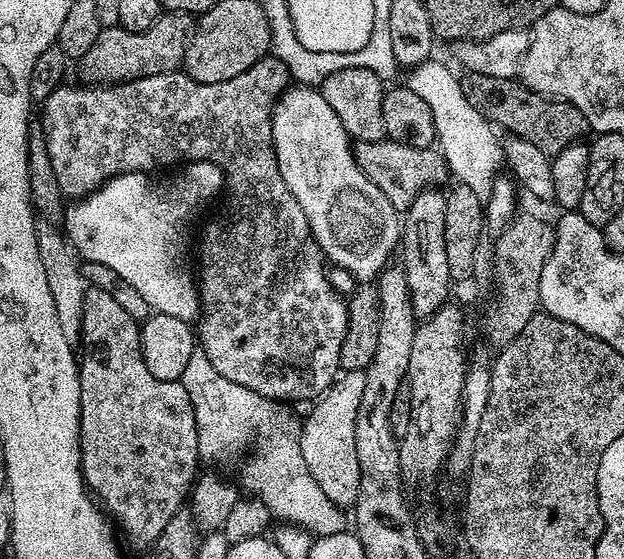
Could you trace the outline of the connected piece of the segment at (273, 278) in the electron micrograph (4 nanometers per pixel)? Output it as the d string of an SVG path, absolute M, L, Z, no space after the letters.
M274 55L264 57L254 67L242 71L242 75L234 75L234 79L226 79L226 83L198 83L190 79L187 73L163 73L139 77L133 81L122 81L115 85L94 85L91 83L61 83L53 93L42 102L44 117L42 126L49 147L51 166L54 167L55 178L65 198L79 199L99 189L104 182L119 173L148 173L160 171L163 165L176 165L190 161L212 161L224 173L224 183L228 202L224 205L220 217L216 217L208 225L204 238L200 241L200 265L198 261L198 288L200 291L200 315L198 318L198 345L210 359L214 371L230 383L239 383L242 387L250 387L258 395L267 397L273 402L278 401L308 401L319 398L328 392L332 382L341 372L340 355L342 339L346 339L346 323L348 322L347 300L332 286L329 270L324 270L326 258L320 252L320 244L314 239L310 223L306 219L306 211L294 199L294 195L286 187L282 179L282 171L278 171L278 159L272 146L272 106L285 89L289 88L290 76L286 66Z

